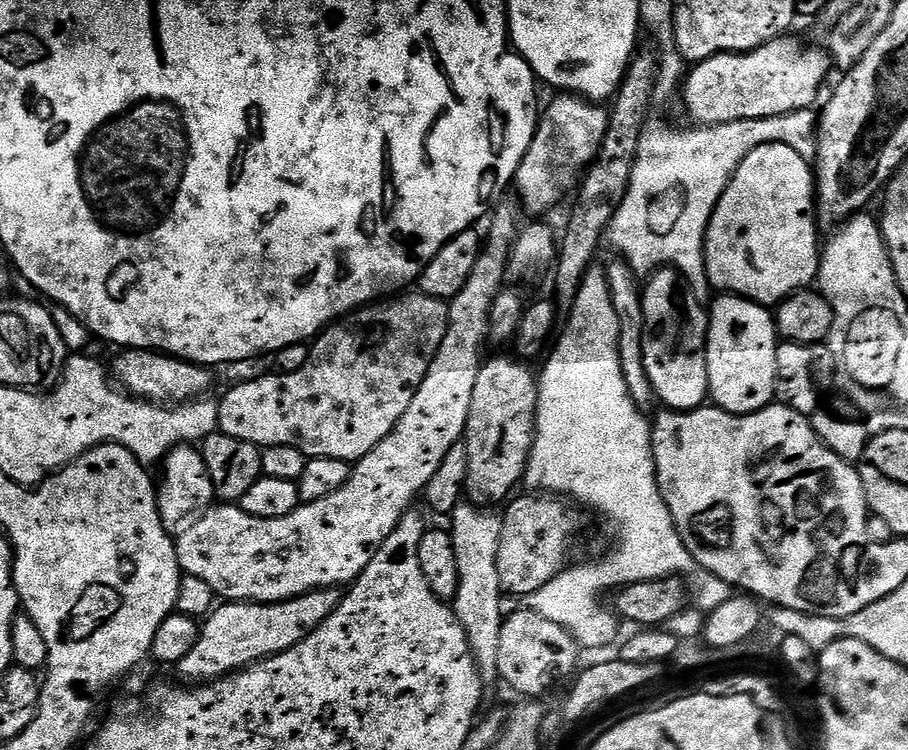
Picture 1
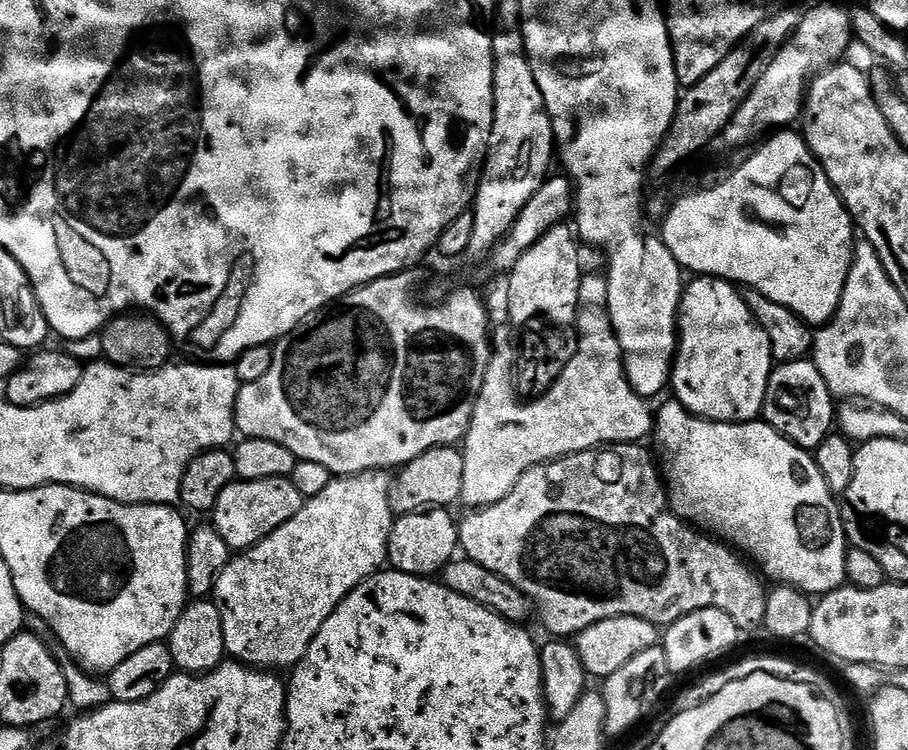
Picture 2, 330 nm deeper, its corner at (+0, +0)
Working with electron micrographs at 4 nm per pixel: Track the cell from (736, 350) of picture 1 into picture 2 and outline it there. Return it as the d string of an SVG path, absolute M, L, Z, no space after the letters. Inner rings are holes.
M696 276L692 281L689 279L680 297L678 343L670 381L670 392L674 399L687 412L701 416L704 420L717 420L719 424L747 424L764 411L766 386L773 367L770 338L754 314L750 314L750 306L746 306L737 285L719 280L716 276Z

